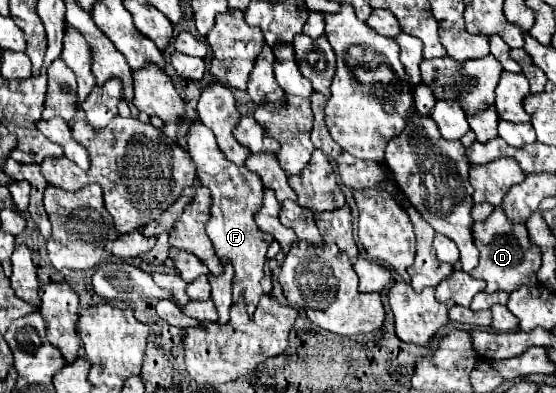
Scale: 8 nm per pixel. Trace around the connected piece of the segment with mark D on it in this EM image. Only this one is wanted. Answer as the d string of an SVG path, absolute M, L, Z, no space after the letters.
M496 207L494 213L480 223L474 223L474 241L480 249L480 263L474 271L470 271L472 277L484 279L486 291L506 291L512 293L520 287L536 287L538 285L538 269L540 269L540 249L530 241L526 225L514 225L506 219L502 207Z

